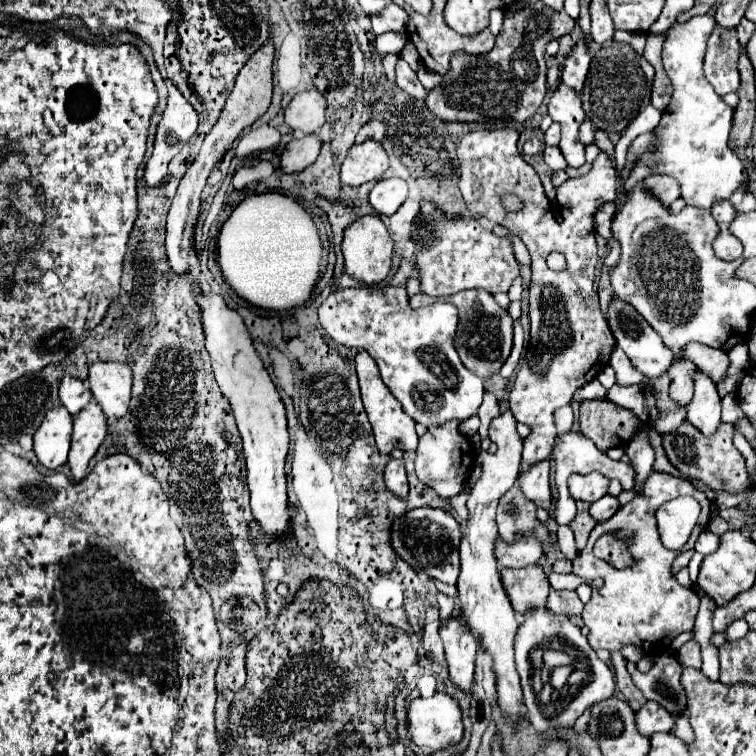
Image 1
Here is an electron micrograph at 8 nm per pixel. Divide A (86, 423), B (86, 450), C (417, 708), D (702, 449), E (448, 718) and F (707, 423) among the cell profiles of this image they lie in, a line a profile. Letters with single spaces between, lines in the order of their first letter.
A B
C E
D
F

